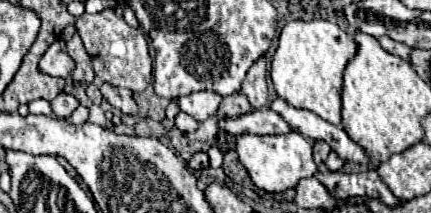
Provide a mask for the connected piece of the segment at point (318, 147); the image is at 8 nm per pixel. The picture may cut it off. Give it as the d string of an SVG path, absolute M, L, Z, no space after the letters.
M321 140L315 142L313 154L315 154L315 162L317 162L319 166L323 166L323 162L327 160L327 154L329 154L329 152L331 152L331 148L327 146L327 142L321 142Z

